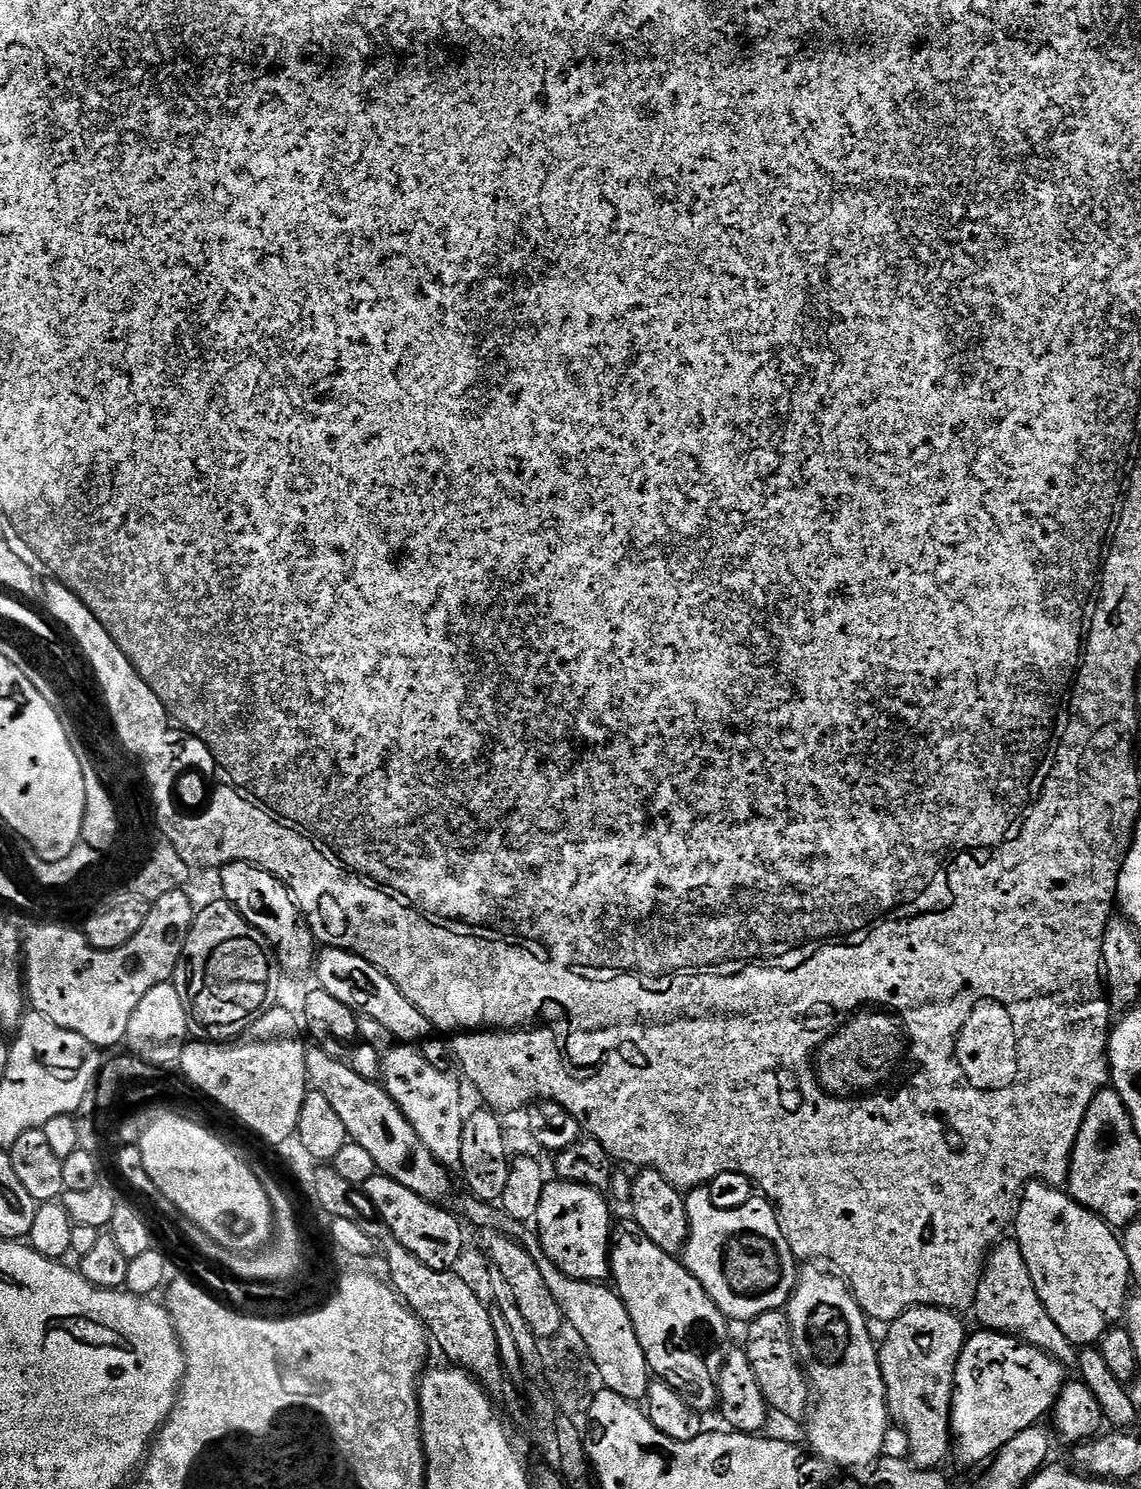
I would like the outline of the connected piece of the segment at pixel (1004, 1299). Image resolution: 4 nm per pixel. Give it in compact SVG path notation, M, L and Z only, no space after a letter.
M1015 1240L997 1243L989 1253L984 1273L980 1277L979 1288L976 1291L975 1312L982 1314L987 1329L998 1333L1008 1333L1021 1336L1021 1339L1031 1346L1047 1352L1066 1368L1079 1365L1079 1351L1069 1342L1069 1339L1058 1329L1049 1312L1042 1304L1026 1266L1024 1251Z

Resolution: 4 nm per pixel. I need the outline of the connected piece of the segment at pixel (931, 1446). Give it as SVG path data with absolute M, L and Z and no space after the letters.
M921 1306L918 1308L908 1308L904 1313L900 1315L894 1321L891 1321L887 1325L888 1337L885 1338L884 1344L879 1345L878 1351L880 1354L880 1369L882 1370L882 1378L884 1379L884 1385L888 1388L886 1390L886 1398L888 1399L888 1415L894 1421L898 1427L904 1431L904 1436L908 1439L908 1452L911 1463L915 1467L923 1469L939 1469L944 1459L949 1458L950 1449L953 1447L953 1435L951 1426L951 1410L952 1410L952 1395L955 1392L955 1370L958 1366L959 1356L963 1352L963 1346L966 1341L966 1331L964 1332L964 1324L960 1321L961 1317L955 1312L949 1312L946 1308L930 1308L927 1306Z

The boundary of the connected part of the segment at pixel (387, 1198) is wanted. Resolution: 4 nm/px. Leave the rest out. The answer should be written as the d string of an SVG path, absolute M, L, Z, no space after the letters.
M377 1174L370 1177L362 1186L370 1203L376 1207L375 1215L383 1220L394 1238L398 1240L420 1263L435 1271L455 1269L458 1258L466 1247L464 1232L460 1224L439 1203L414 1194L406 1186L394 1182L389 1176Z

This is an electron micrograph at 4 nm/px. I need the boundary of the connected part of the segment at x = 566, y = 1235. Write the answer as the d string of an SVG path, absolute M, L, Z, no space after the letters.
M559 1178L545 1183L542 1203L534 1221L544 1253L562 1274L575 1280L604 1282L610 1276L610 1253L614 1243L614 1219L603 1191L585 1183L572 1183Z

